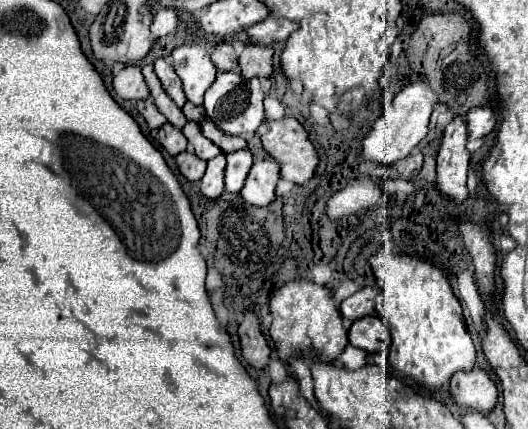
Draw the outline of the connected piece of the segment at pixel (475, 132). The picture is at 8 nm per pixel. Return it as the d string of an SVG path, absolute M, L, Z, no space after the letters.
M471 108L467 112L467 132L469 140L485 138L495 128L495 114L489 108Z

